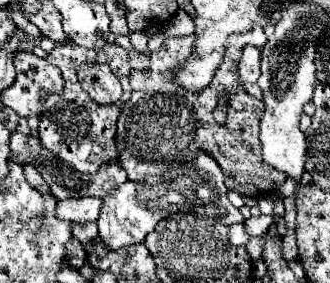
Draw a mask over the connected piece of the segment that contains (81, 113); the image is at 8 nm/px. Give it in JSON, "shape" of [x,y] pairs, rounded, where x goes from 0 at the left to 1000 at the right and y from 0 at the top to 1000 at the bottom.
{"shape":[[[209,145],[203,159],[173,159],[136,208],[155,216],[155,230],[173,230],[185,244],[191,279],[197,279],[197,322],[191,322],[191,336],[161,329],[130,357],[118,484],[155,541],[185,555],[221,597],[233,597],[245,611],[300,604],[306,583],[348,569],[361,555],[361,534],[348,519],[348,456],[355,456],[355,420],[367,406],[367,378],[355,399],[355,364],[348,371],[288,371],[288,357],[276,357],[264,343],[264,329],[252,329],[252,314],[239,307],[227,251],[258,216],[264,223],[324,223],[336,237],[336,251],[348,258],[348,272],[373,300],[373,343],[361,350],[361,371],[379,371],[385,343],[397,343],[397,322],[403,322],[391,300],[397,244],[403,251],[445,244],[452,201],[409,180],[409,173],[385,180],[385,173],[361,166],[355,152],[324,152],[312,173],[252,173],[252,166]]]}

